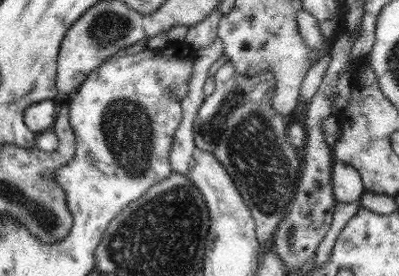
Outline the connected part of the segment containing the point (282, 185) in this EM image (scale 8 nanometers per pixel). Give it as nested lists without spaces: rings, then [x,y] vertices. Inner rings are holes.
[[[228,61],[216,71],[215,90],[205,96],[196,119],[194,119],[194,141],[196,148],[212,153],[226,173],[232,177],[236,189],[240,192],[244,203],[251,211],[255,222],[255,233],[260,242],[260,252],[270,244],[278,225],[287,217],[288,211],[299,183],[300,157],[296,148],[289,142],[287,126],[289,120],[272,106],[272,97],[276,93],[274,73],[265,69],[255,77],[245,77],[236,71],[232,62]]]

